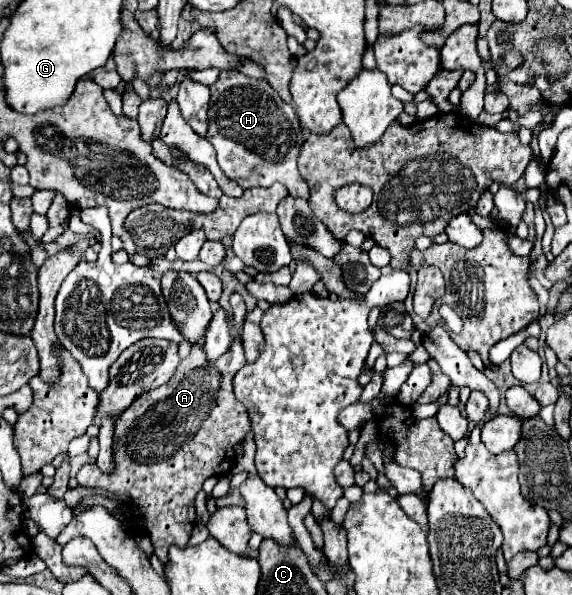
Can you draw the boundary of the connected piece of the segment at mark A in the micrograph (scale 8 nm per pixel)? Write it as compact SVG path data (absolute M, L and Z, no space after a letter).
M238 335L228 351L218 357L216 361L210 361L206 357L206 351L202 343L194 343L190 355L180 361L174 377L148 393L142 393L118 419L114 427L114 471L112 473L100 473L96 463L86 463L78 471L78 483L82 487L100 487L116 497L128 497L130 505L134 507L134 515L130 519L132 529L142 529L136 533L146 533L152 539L152 545L158 549L158 559L168 565L168 549L170 545L186 547L192 529L196 525L196 509L194 509L194 497L202 489L202 483L210 475L226 475L234 461L234 445L246 437L250 427L248 411L240 401L236 401L232 383L234 375L246 365L244 359L244 347L242 337Z

